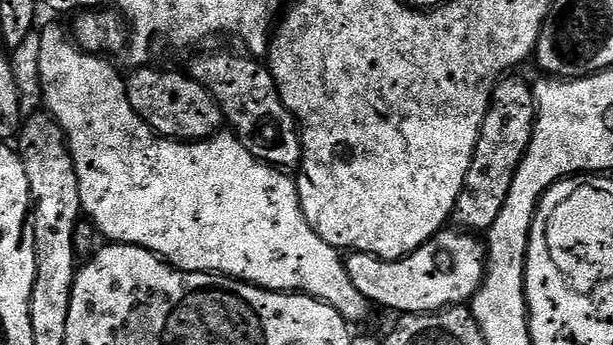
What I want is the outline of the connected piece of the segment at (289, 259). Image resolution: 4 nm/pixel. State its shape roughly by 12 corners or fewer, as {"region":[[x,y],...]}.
{"region":[[38,38],[83,215],[190,274],[372,303],[237,134],[155,134],[123,75]]}

